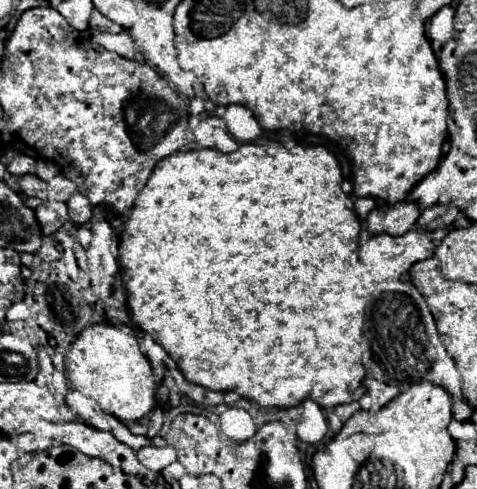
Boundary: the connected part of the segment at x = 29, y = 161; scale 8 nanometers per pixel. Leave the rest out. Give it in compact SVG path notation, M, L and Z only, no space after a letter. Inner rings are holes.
M16 156L16 158L8 164L6 170L8 170L10 174L22 178L22 176L26 176L26 174L34 174L34 172L36 172L36 162L34 162L34 158L30 158L30 156Z

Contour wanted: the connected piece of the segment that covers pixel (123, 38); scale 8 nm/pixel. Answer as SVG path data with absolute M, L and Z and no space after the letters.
M120 32L120 34L94 34L94 42L100 44L104 50L114 52L126 60L132 60L136 56L136 44L132 42L132 36L128 32Z

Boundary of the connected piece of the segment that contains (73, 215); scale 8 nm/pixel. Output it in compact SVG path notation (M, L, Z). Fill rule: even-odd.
M80 192L72 194L72 198L68 200L68 208L70 208L70 220L72 222L76 222L78 226L90 224L90 220L92 220L92 204L84 194L80 194Z

